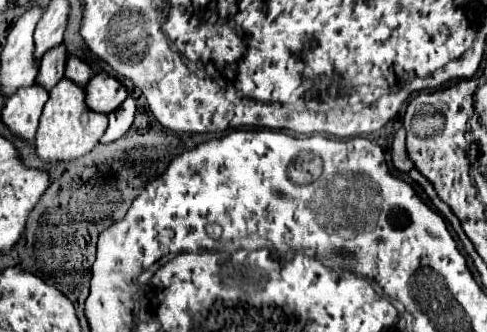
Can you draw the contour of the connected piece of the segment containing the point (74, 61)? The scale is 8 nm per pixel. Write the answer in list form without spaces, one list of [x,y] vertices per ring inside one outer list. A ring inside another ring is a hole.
[[[71,55],[65,65],[65,77],[75,81],[75,85],[85,87],[87,81],[91,79],[91,67],[87,63],[83,63],[81,59],[77,59],[75,55]]]

